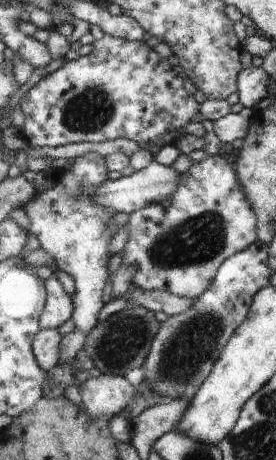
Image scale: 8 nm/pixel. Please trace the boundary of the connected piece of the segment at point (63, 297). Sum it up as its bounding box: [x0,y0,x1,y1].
[41,275,74,330]

